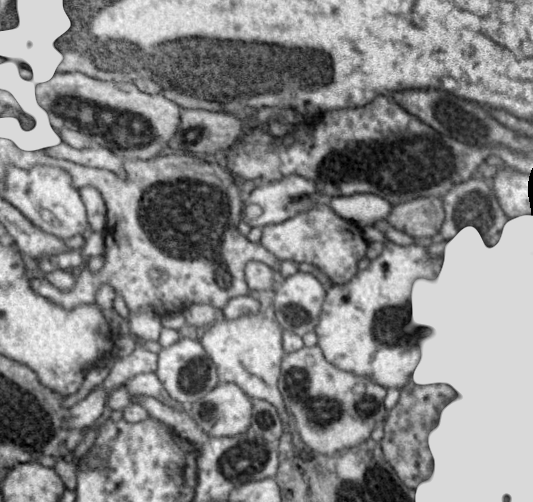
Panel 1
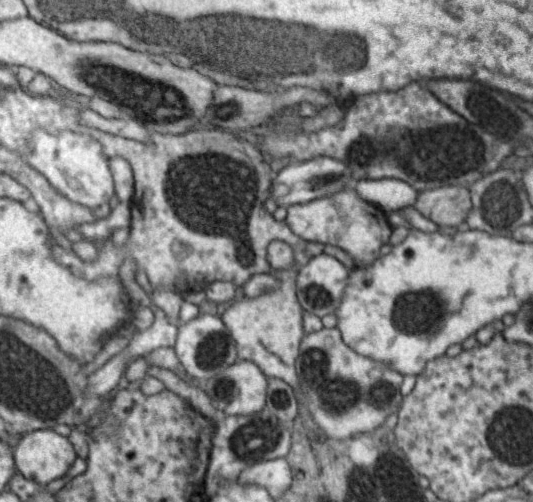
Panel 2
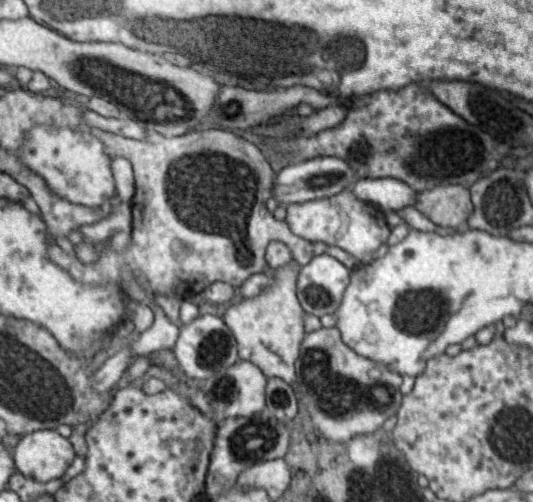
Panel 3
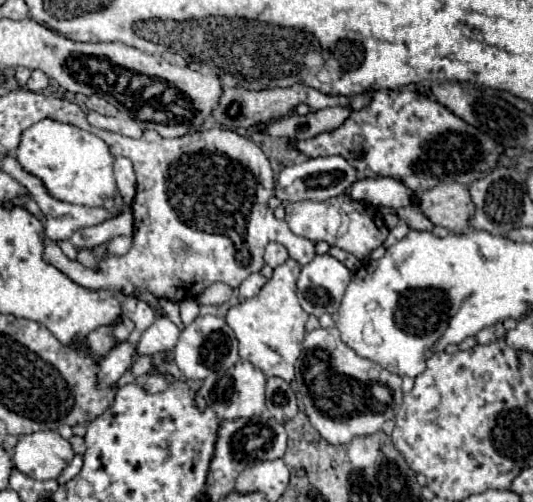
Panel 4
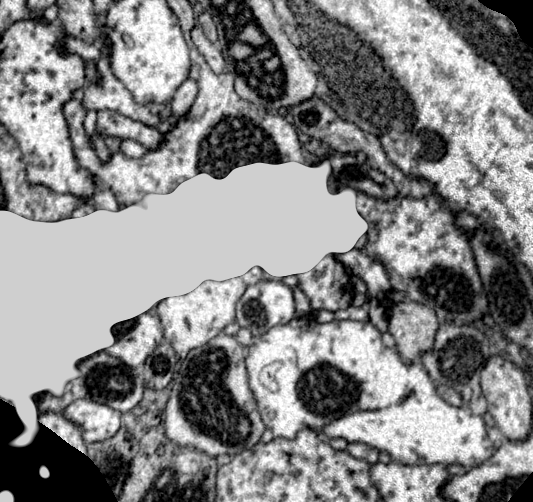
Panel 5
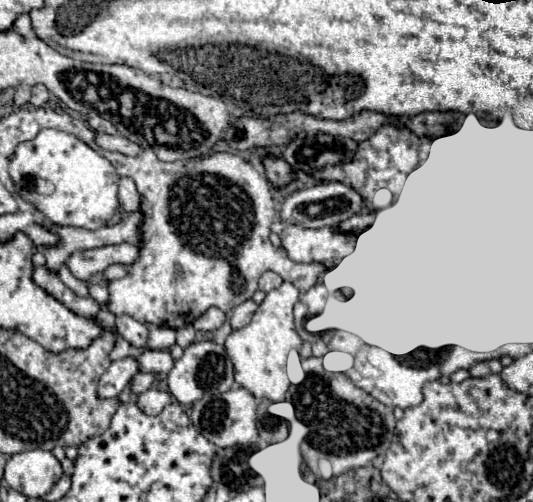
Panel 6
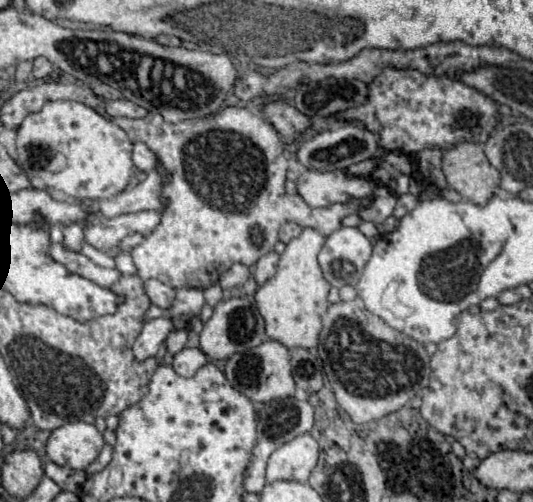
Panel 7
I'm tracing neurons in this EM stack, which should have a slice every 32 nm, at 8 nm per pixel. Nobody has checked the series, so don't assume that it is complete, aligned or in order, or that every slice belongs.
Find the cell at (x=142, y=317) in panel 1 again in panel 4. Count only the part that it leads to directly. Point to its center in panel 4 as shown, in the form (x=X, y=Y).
(x=172, y=308)

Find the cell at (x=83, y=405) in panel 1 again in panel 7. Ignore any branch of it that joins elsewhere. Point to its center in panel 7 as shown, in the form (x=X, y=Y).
(x=153, y=336)

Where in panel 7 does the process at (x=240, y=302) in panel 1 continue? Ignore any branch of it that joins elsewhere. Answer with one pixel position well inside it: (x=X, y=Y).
(x=267, y=268)

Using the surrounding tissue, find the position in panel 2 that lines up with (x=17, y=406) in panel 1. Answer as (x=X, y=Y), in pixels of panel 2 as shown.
(x=34, y=372)

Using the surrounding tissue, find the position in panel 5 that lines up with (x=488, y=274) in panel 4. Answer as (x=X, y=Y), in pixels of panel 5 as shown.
(x=399, y=404)

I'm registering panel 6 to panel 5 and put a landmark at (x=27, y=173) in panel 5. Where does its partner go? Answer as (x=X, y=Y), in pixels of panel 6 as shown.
(x=49, y=353)

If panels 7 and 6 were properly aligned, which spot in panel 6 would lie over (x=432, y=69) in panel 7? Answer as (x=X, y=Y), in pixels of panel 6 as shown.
(x=427, y=135)

